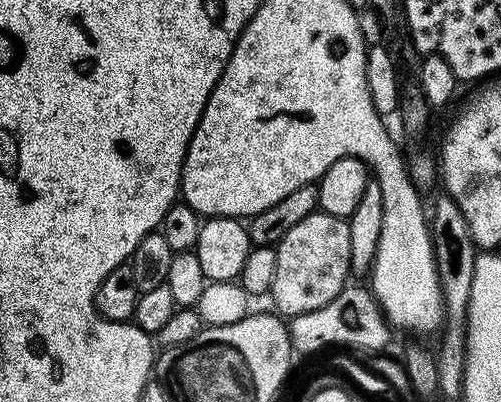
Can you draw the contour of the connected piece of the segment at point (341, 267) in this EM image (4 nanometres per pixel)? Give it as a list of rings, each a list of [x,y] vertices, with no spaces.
[[[320,210],[312,212],[303,222],[298,222],[292,230],[276,244],[277,257],[275,258],[275,282],[271,299],[278,313],[282,317],[292,318],[299,314],[307,314],[311,310],[319,310],[327,306],[347,286],[345,280],[351,276],[349,263],[351,262],[351,230],[348,219],[332,216]]]

